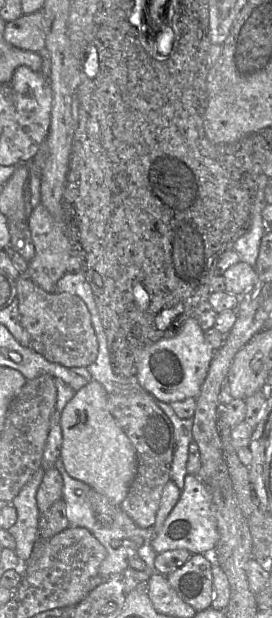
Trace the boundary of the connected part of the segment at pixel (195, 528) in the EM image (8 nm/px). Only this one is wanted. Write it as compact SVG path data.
M193 474L185 477L185 486L179 501L168 515L161 529L151 540L154 551L159 554L175 549L186 549L193 554L211 554L219 541L217 520L213 512L209 489Z

